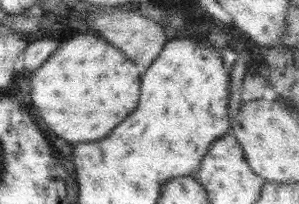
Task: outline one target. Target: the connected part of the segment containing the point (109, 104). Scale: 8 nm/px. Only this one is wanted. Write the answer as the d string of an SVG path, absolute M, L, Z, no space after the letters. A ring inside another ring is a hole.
M81 32L62 41L44 64L31 73L32 104L48 128L68 142L100 140L136 108L140 98L141 74L124 52L92 32Z

